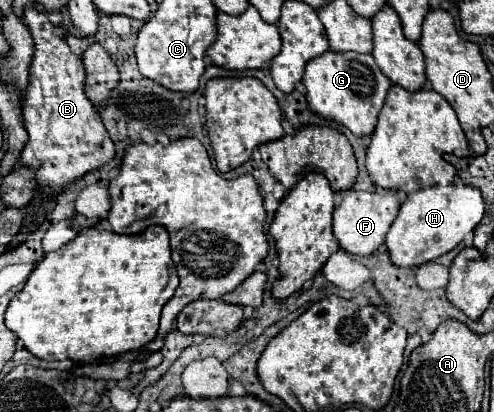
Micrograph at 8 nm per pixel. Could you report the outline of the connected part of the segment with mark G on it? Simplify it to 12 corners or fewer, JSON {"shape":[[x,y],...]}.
{"shape":[[370,54],[308,62],[308,108],[372,136],[392,82]]}

